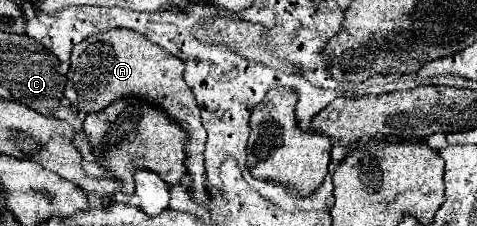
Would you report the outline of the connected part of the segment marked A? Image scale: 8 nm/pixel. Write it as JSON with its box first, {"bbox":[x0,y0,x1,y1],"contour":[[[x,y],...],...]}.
{"bbox":[64,28,208,204],"contour":[[[116,28],[106,34],[90,36],[72,48],[72,62],[66,74],[64,98],[70,102],[70,106],[76,108],[76,112],[84,112],[84,114],[102,112],[102,108],[112,104],[116,98],[124,98],[124,96],[148,98],[152,106],[166,112],[170,120],[180,124],[180,128],[184,128],[184,132],[188,134],[184,146],[186,174],[190,178],[194,200],[198,204],[206,204],[208,182],[204,176],[204,154],[202,154],[206,144],[206,130],[200,122],[200,108],[196,104],[196,98],[186,86],[182,74],[184,74],[184,64],[180,64],[176,56],[172,56],[164,48],[158,48],[138,32]]]}

